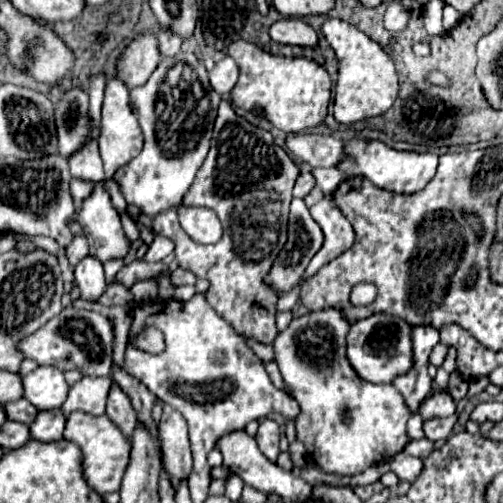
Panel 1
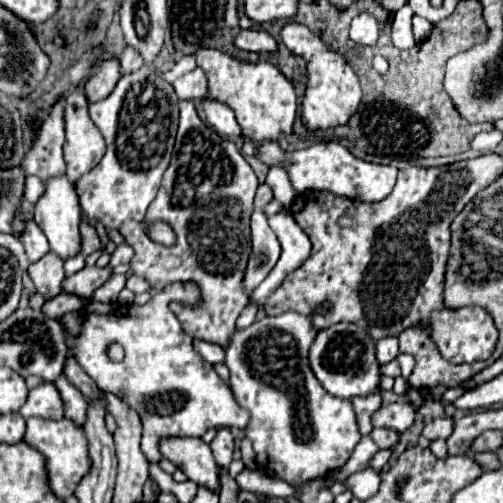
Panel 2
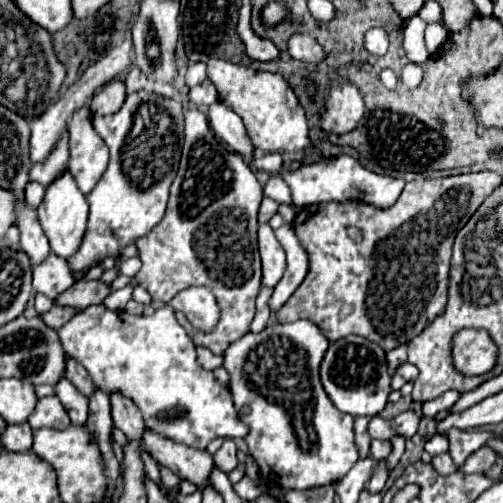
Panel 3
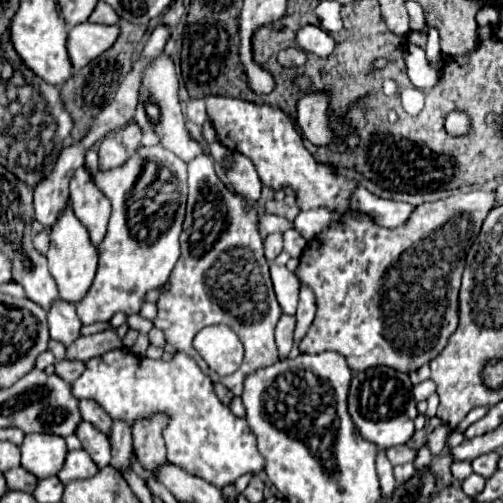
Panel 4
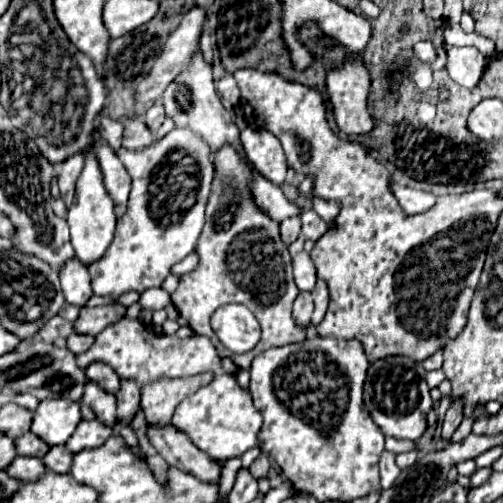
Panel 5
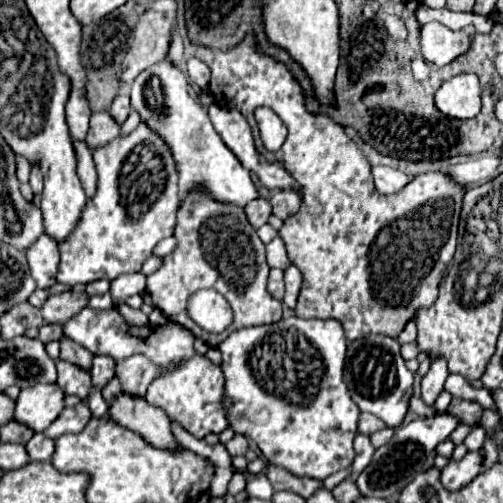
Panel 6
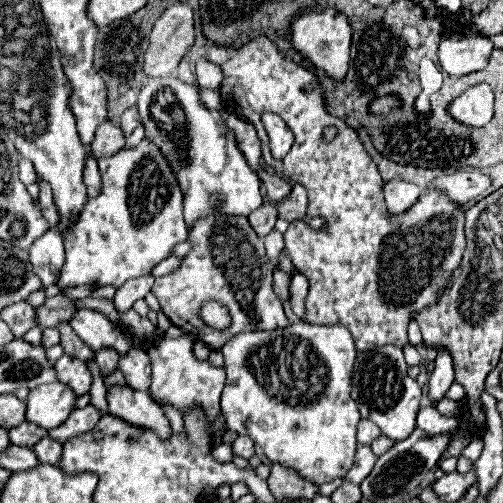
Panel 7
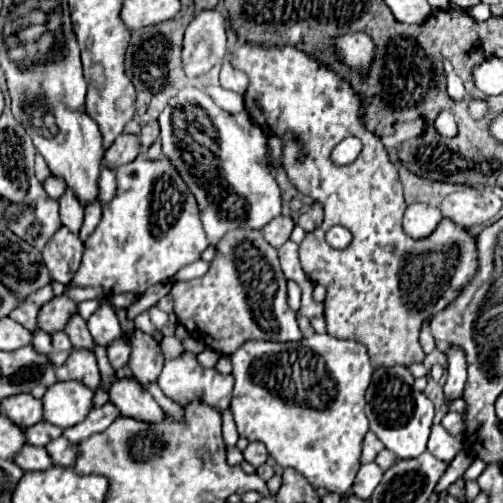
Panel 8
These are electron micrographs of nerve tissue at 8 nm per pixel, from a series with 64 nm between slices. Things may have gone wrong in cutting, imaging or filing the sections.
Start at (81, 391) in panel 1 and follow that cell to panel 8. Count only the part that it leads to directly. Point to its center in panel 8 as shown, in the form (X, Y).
(99, 420)

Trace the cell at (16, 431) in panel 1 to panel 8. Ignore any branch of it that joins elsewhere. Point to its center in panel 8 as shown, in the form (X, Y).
(33, 458)

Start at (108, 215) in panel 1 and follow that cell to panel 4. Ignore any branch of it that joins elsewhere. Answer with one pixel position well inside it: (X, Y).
(73, 261)

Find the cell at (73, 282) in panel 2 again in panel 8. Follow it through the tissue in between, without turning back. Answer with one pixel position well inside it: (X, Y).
(52, 318)

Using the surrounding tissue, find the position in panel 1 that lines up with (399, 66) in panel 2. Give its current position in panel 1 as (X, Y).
(433, 52)

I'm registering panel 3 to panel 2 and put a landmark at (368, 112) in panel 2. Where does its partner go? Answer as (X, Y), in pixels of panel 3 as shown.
(376, 125)

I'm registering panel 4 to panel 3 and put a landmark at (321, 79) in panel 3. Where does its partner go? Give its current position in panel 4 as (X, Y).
(321, 111)

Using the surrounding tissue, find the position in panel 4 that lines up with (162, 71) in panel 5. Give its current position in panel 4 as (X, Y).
(131, 97)

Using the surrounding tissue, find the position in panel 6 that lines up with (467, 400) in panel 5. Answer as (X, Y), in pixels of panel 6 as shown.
(443, 377)

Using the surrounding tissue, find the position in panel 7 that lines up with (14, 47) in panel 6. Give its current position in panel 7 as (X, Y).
(25, 49)

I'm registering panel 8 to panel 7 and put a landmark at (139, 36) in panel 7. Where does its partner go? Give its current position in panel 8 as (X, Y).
(165, 41)

